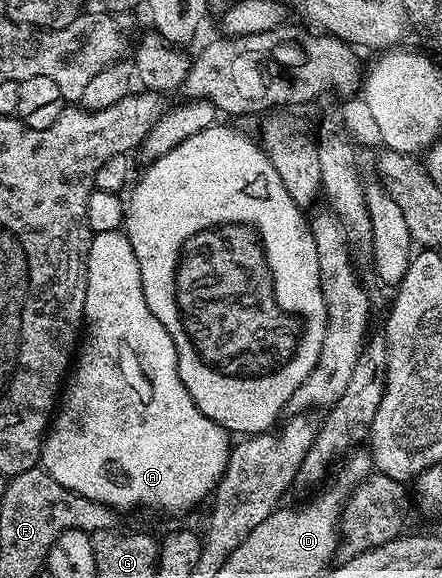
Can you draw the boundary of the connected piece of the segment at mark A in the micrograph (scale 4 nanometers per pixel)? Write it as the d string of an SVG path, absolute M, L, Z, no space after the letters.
M122 229L93 234L88 242L84 311L86 312L84 336L81 338L80 348L76 353L76 364L73 366L72 376L61 394L60 404L53 414L42 442L41 468L45 469L48 475L52 475L52 479L56 479L56 483L60 483L60 487L68 487L68 491L76 491L88 499L96 499L96 503L104 503L115 511L134 509L137 505L147 505L148 508L159 509L162 513L182 513L185 509L200 504L205 497L207 500L213 494L214 488L218 486L223 471L226 470L226 461L230 457L232 441L226 430L220 428L212 419L208 419L208 415L204 415L200 411L200 407L196 407L192 395L188 395L188 387L184 387L178 374L178 360L176 359L176 347L172 343L172 335L168 335L168 331L164 331L160 319L156 319L156 315L152 315L152 311L144 299L140 263L136 263L136 251L132 251L132 243L126 238Z

